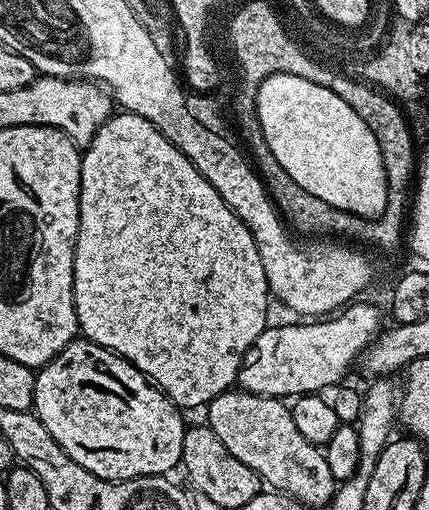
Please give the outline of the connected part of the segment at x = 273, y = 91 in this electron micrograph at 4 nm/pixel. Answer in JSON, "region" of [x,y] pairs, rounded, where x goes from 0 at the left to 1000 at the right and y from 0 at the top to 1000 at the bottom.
{"region":[[[646,143],[625,151],[604,173],[597,220],[636,310],[674,349],[692,357],[692,365],[737,384],[746,402],[793,408],[800,416],[848,427],[893,422],[907,390],[907,355],[902,335],[893,331],[893,306],[874,294],[883,288],[883,271],[814,200],[800,200],[776,176],[737,161],[674,143]]]}

